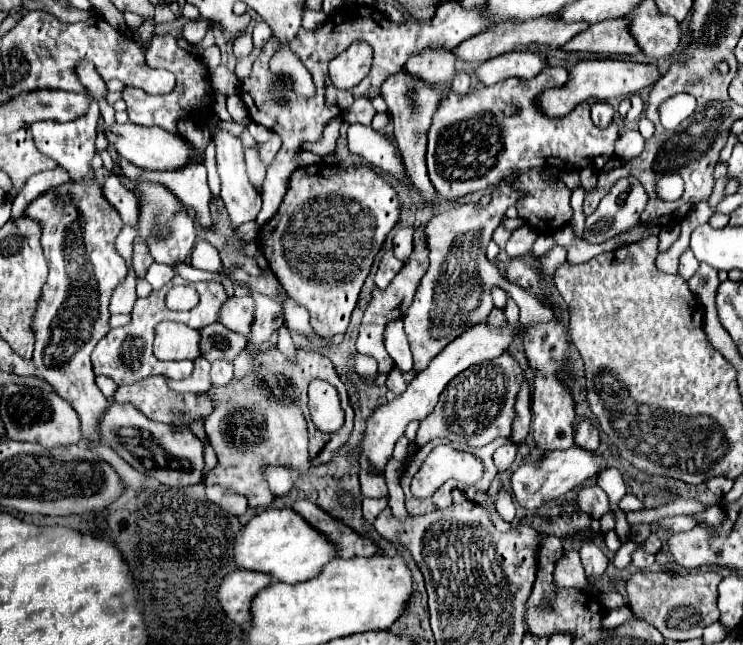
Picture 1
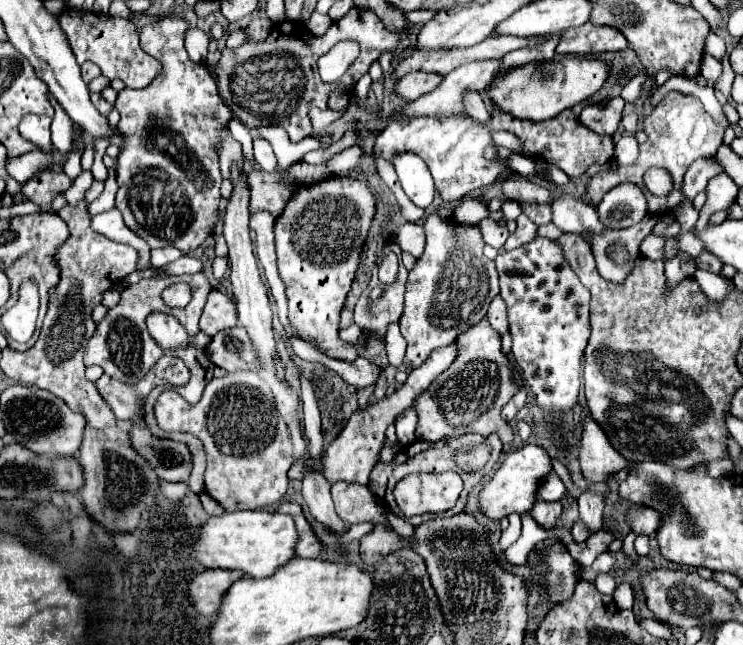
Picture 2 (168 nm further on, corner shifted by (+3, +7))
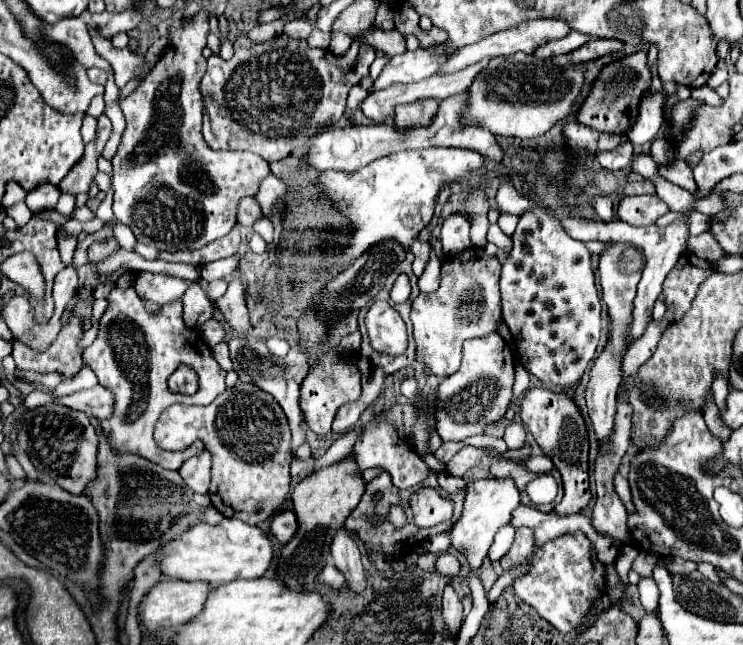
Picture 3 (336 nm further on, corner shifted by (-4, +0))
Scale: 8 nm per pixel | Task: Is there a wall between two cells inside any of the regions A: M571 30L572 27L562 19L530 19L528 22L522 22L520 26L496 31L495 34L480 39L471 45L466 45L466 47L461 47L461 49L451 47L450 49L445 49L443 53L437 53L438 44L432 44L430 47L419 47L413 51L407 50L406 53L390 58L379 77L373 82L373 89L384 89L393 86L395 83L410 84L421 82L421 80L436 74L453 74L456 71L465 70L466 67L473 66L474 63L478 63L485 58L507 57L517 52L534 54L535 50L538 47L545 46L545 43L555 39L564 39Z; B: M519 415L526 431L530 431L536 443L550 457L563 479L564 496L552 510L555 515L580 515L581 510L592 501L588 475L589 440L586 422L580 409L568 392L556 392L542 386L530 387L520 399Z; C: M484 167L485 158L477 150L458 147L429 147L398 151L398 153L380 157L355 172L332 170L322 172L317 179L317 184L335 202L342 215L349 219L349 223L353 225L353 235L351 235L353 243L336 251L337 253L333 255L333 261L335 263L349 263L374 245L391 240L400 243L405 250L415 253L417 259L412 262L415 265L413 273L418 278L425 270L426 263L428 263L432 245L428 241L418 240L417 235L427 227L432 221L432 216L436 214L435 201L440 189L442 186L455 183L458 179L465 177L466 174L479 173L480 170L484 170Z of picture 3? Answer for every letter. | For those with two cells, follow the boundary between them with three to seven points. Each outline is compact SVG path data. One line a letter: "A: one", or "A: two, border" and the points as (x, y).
A: two, border (458, 49), (441, 66), (438, 73)
B: one
C: one

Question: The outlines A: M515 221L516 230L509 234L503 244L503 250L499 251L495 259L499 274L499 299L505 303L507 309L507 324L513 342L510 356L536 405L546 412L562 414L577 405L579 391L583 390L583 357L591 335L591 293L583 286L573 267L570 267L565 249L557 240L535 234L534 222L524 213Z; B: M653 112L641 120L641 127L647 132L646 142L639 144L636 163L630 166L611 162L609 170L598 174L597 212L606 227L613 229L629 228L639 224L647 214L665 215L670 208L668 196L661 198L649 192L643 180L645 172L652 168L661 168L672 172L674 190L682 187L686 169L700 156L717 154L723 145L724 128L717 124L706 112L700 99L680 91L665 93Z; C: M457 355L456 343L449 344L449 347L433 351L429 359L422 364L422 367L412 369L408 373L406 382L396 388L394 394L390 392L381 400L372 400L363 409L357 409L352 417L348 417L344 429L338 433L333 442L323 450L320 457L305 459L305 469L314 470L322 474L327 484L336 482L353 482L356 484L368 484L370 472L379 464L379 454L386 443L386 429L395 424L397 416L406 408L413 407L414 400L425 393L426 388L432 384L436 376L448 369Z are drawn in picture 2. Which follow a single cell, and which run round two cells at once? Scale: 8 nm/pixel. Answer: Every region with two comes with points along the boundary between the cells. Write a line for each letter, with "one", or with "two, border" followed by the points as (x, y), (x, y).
A: two, border (535, 234), (518, 247), (503, 250)
B: two, border (600, 202), (601, 198), (616, 184), (630, 182), (634, 183), (645, 196), (649, 212)
C: one

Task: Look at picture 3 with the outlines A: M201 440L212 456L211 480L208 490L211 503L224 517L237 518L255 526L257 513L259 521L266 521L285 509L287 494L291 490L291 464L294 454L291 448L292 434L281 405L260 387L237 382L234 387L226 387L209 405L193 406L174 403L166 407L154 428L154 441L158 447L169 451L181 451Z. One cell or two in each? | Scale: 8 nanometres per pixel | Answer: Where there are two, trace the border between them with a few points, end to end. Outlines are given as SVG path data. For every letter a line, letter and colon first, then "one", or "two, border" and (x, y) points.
A: one

